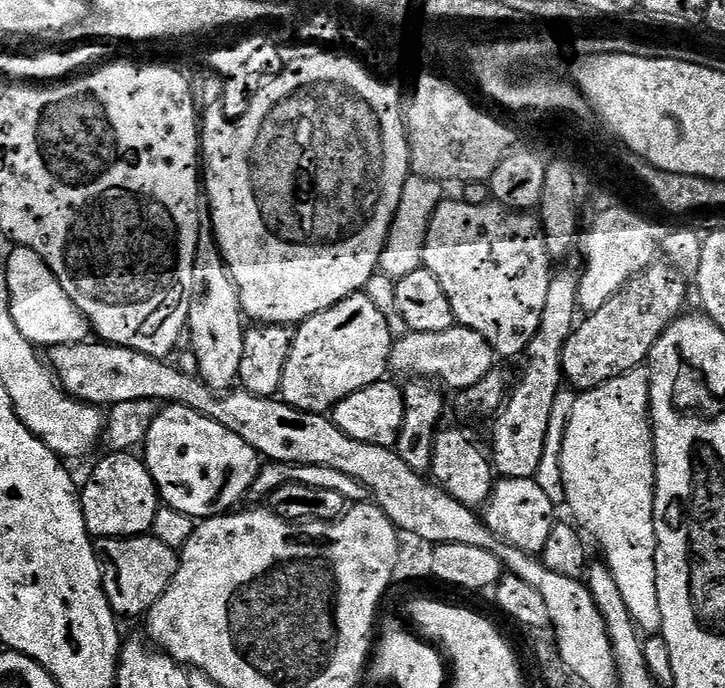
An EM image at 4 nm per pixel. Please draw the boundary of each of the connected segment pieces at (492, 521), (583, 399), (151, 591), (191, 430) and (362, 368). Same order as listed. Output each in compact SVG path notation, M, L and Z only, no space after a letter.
M497 479L492 486L492 495L482 509L484 525L500 537L505 544L513 544L518 550L539 554L550 538L550 530L558 523L558 508L546 498L545 491L531 480Z
M641 366L606 382L589 392L579 393L575 397L574 408L570 413L565 430L565 440L562 442L561 470L562 482L565 484L566 508L572 511L571 519L589 537L600 543L604 551L603 563L614 574L614 582L618 582L618 590L622 590L622 602L626 602L626 610L630 610L630 618L635 622L637 629L644 634L659 633L662 626L662 614L658 610L658 582L656 581L656 535L654 534L654 498L656 497L656 458L652 451L652 426L650 423L650 409L648 407L648 369Z
M126 536L123 538L104 538L99 541L98 555L102 561L100 573L104 593L117 617L143 617L166 594L174 574L178 574L180 554L177 549L166 546L157 536Z
M168 404L157 411L148 431L148 439L142 445L142 459L154 478L160 499L167 507L183 516L207 518L231 513L245 495L251 493L252 483L258 478L262 467L262 457L238 434L230 434L226 426L198 414L181 404Z
M363 291L347 296L330 310L314 314L295 329L292 338L292 353L286 358L286 370L282 374L282 386L279 395L285 404L298 410L328 414L335 409L338 402L350 398L358 390L371 384L381 383L384 375L389 375L388 359L392 353L394 337L390 326L386 326L386 318L382 312L370 302Z

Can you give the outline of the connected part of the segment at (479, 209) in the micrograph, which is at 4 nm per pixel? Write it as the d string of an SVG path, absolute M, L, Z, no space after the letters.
M461 198L441 199L428 223L422 258L422 266L438 278L438 286L442 286L446 298L450 298L450 310L454 310L459 327L482 334L497 357L519 357L527 353L529 342L536 336L538 322L542 322L542 310L546 310L546 290L550 290L554 271L554 261L548 255L540 221L535 215L511 212L495 202L468 205Z

